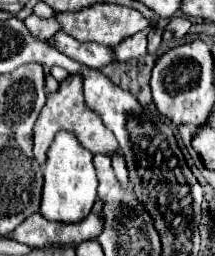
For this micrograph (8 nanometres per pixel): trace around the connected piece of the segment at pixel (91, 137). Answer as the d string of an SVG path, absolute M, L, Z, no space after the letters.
M64 79L60 83L58 91L48 93L46 105L42 107L42 113L34 125L34 157L40 165L46 163L46 149L50 147L54 133L58 133L62 129L76 133L80 143L93 154L112 155L112 153L120 153L118 143L114 141L114 135L100 123L100 117L92 109L86 107L80 79Z

